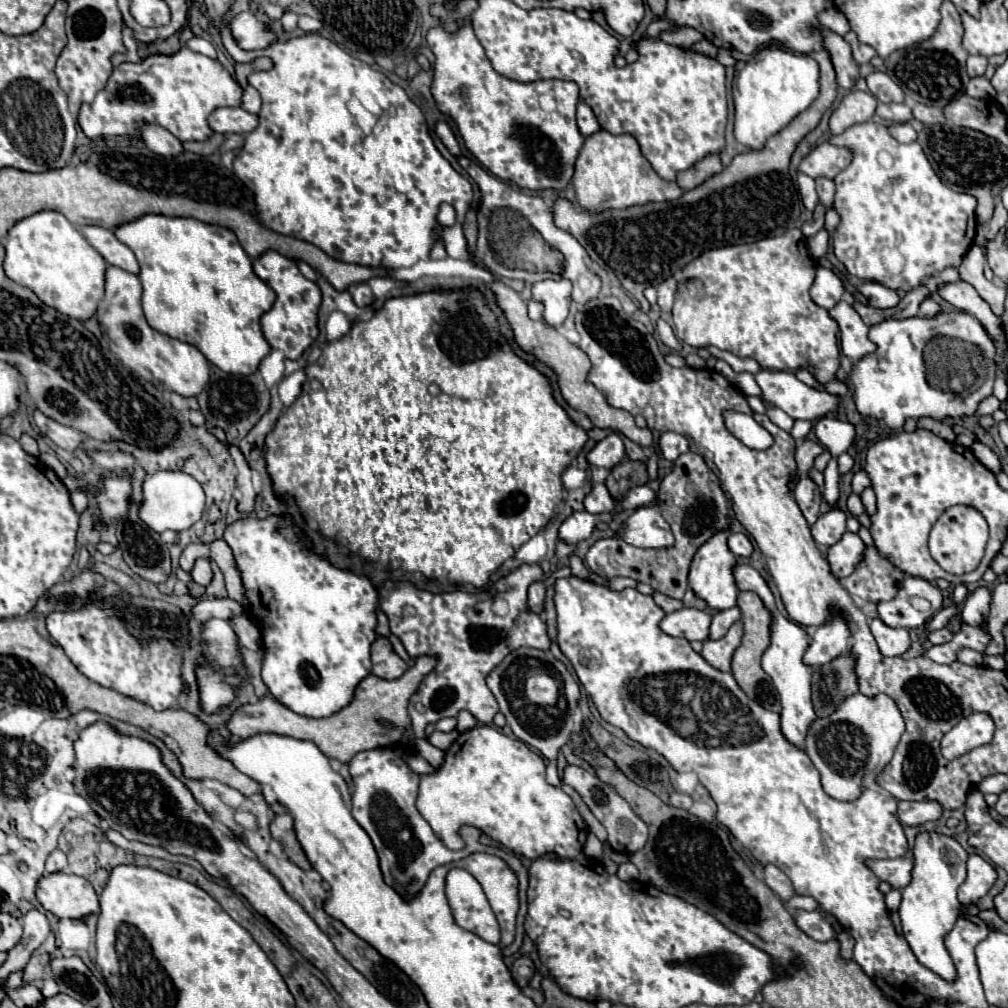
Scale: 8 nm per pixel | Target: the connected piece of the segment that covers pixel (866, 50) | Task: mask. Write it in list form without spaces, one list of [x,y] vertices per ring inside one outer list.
[[[854,31],[846,33],[844,39],[850,43],[850,47],[852,47],[852,55],[854,55],[854,61],[856,61],[858,65],[868,63],[868,61],[876,55],[876,51],[874,51],[870,45],[864,45],[864,43],[860,43],[860,41],[856,39],[856,33],[854,33]]]

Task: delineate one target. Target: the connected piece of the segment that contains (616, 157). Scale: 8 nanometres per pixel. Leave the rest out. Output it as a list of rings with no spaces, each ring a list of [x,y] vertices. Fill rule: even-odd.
[[[598,131],[586,137],[580,157],[576,161],[574,191],[580,209],[588,213],[602,213],[606,209],[628,209],[632,205],[646,205],[652,201],[672,201],[684,191],[674,181],[664,181],[640,153],[638,141],[632,135],[610,135]]]

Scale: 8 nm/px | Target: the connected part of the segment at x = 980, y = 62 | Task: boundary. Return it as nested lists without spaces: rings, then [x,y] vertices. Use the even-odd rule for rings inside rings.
[[[982,55],[968,57],[968,75],[970,77],[982,77],[986,73],[986,65],[988,65],[988,59]]]

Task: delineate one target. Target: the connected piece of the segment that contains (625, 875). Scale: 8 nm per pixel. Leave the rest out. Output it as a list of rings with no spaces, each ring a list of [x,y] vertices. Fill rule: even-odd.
[[[626,861],[626,863],[620,863],[620,869],[618,869],[616,875],[622,881],[634,881],[634,879],[638,879],[638,869],[630,861]]]

